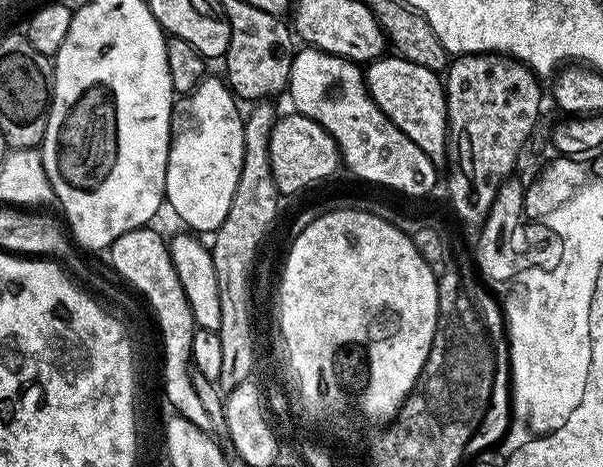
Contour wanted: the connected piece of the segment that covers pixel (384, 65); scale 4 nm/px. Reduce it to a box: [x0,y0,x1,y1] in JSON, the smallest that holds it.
[364,55,449,167]

